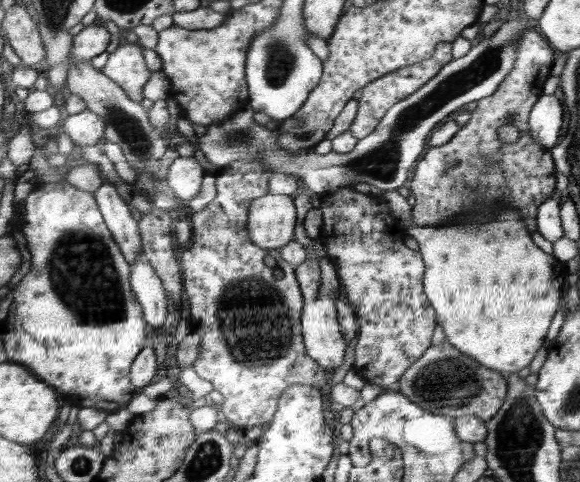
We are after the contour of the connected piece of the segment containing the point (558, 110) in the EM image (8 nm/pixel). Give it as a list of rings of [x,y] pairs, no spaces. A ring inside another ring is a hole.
[[[553,95],[538,99],[536,105],[530,110],[530,135],[546,149],[558,143],[558,133],[562,124],[562,105]]]

